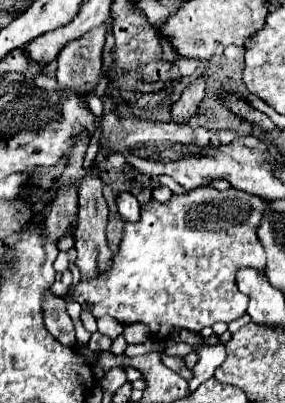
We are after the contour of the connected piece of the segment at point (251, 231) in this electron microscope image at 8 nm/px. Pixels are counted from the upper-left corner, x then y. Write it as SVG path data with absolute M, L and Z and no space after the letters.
M200 186L200 188L190 190L188 194L182 194L182 196L174 194L168 204L158 204L158 202L150 200L150 204L142 208L142 218L140 218L140 222L136 222L136 224L126 222L126 224L124 224L124 236L122 236L122 240L120 240L120 244L118 244L118 250L116 250L114 256L112 256L112 268L110 268L110 272L108 272L108 274L100 274L100 276L96 276L96 278L90 280L90 282L80 282L76 290L70 290L70 292L68 292L66 300L68 300L68 298L74 298L74 300L78 300L80 304L82 304L82 302L90 302L90 304L92 304L92 314L94 314L94 318L112 316L112 318L116 318L120 324L142 322L142 324L146 324L146 326L150 328L150 334L152 334L152 338L154 338L156 342L166 340L166 338L168 338L168 332L170 332L172 328L176 328L176 326L186 328L186 330L192 330L192 332L200 332L202 328L212 326L212 324L216 324L216 322L226 322L226 324L230 324L230 322L234 322L234 320L238 320L240 316L246 314L249 301L248 296L238 290L236 274L238 274L240 270L244 270L244 268L254 268L254 270L258 270L258 272L262 272L262 274L266 272L266 254L264 254L264 246L262 246L262 242L260 242L260 238L258 238L258 226L260 226L262 216L264 216L266 210L268 210L268 202L264 202L264 198L260 198L260 196L256 196L256 194L248 194L248 192L236 190L236 188L230 188L230 190L216 190L216 188L210 188L210 186Z

